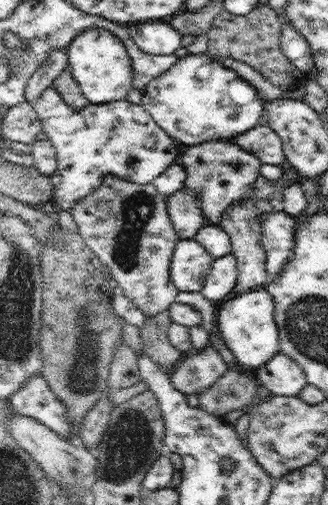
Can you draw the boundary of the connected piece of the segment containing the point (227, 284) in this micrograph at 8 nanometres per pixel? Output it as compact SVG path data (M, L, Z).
M230 253L228 256L214 260L209 273L205 275L201 294L209 301L221 303L233 295L237 279L236 259Z

